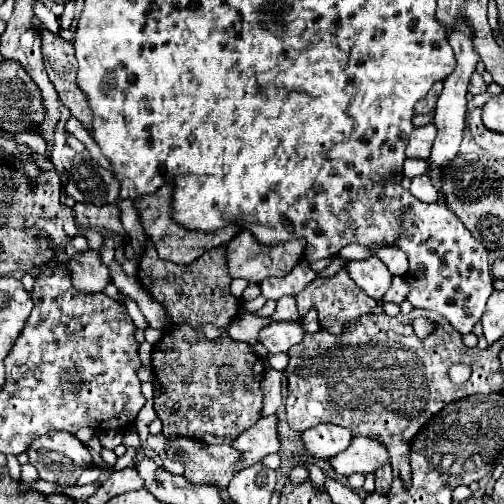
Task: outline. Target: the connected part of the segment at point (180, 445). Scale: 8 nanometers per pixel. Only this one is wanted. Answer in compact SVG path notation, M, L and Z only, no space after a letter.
M199 441L167 443L167 455L185 467L185 477L191 483L217 485L227 489L231 477L237 473L237 463L243 459L231 445L199 445Z

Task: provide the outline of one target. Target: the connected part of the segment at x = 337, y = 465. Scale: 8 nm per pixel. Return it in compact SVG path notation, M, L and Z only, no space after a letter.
M357 435L353 437L351 445L331 457L331 465L337 473L341 475L353 475L353 473L371 473L371 471L377 471L379 467L387 465L391 459L389 459L389 451L387 447L377 441L377 439L371 439L371 437L363 437L363 435Z

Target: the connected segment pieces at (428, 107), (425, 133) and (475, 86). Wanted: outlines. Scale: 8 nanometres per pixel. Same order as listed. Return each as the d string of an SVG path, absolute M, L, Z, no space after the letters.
M437 81L437 83L431 87L431 91L427 93L427 97L421 99L421 101L415 105L415 113L417 113L417 115L421 115L421 113L433 113L433 111L435 111L435 101L437 101L437 97L439 97L439 93L441 93L441 87L443 87L443 83Z
M429 123L425 127L413 129L413 133L409 137L409 145L407 145L405 155L409 159L425 159L427 161L429 155L431 155L431 145L433 145L435 133L437 133L437 129L435 129L433 123Z
M475 71L473 77L471 77L471 83L469 83L469 93L471 95L479 95L479 93L485 93L487 91L487 83L483 81L483 77Z

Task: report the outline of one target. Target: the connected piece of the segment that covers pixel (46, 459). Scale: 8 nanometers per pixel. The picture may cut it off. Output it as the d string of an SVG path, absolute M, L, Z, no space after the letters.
M51 431L45 433L43 437L37 437L27 447L27 455L29 455L29 463L39 471L39 477L43 481L53 481L61 485L75 485L81 471L91 463L89 449L77 439L77 435L69 431Z

